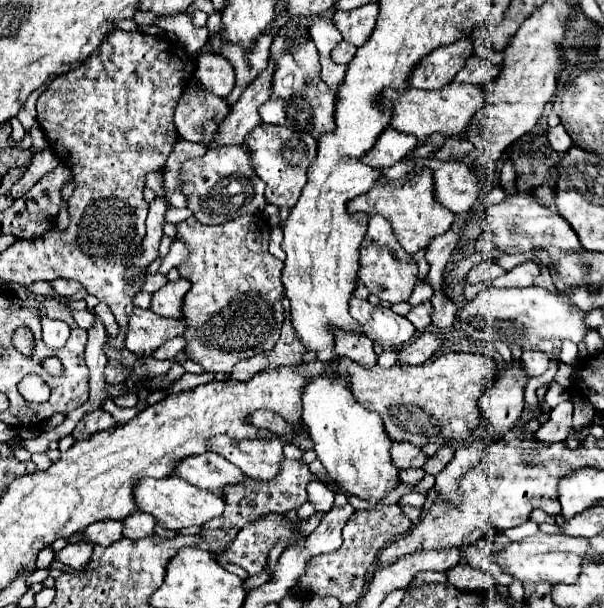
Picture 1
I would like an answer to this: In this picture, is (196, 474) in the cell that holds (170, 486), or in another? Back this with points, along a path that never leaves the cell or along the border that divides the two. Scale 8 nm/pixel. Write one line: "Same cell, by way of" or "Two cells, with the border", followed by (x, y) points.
Two cells, with the border (173, 474), (177, 475), (179, 478), (185, 479), (188, 483), (191, 483), (192, 485), (199, 487), (200, 489), (211, 491), (216, 495), (222, 496)

